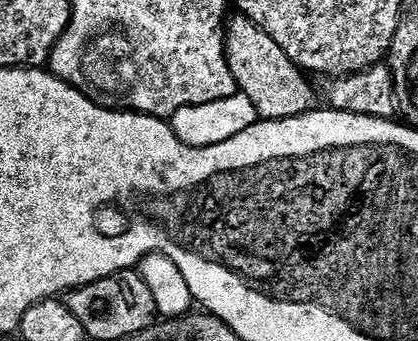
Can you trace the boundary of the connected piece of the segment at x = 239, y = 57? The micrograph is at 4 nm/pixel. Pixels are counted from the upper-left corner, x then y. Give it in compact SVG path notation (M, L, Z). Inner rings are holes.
M234 17L230 18L225 29L229 60L242 92L253 98L260 114L267 119L278 119L300 117L303 113L312 112L317 102L315 89L307 78L310 76L295 64L294 59L280 47L262 24L254 25L247 17Z

